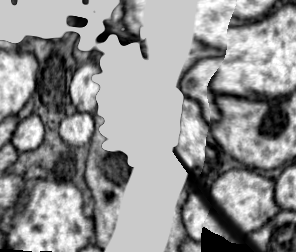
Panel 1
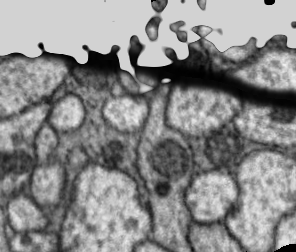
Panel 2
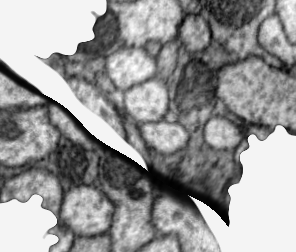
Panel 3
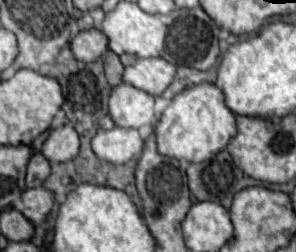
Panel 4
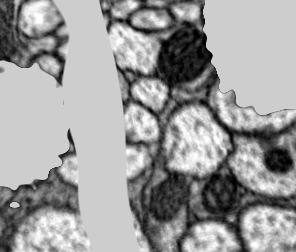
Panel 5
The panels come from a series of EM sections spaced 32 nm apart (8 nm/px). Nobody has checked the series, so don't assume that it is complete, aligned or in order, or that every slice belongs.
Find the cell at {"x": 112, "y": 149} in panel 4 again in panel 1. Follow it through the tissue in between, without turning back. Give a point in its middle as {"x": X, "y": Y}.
{"x": 79, "y": 131}

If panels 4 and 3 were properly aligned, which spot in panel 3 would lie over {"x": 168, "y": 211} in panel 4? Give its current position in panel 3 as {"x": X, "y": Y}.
{"x": 124, "y": 194}

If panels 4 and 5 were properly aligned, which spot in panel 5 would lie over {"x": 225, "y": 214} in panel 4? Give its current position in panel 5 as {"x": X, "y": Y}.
{"x": 231, "y": 229}

